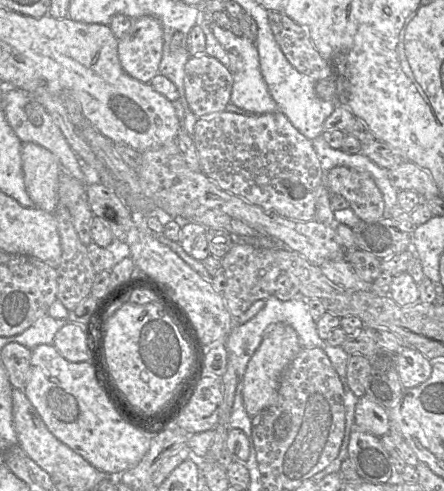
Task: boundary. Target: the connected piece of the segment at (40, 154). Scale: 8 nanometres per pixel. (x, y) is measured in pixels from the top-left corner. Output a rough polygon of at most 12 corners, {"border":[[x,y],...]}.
{"border":[[35,143],[21,149],[26,191],[35,207],[58,206],[57,157]]}

